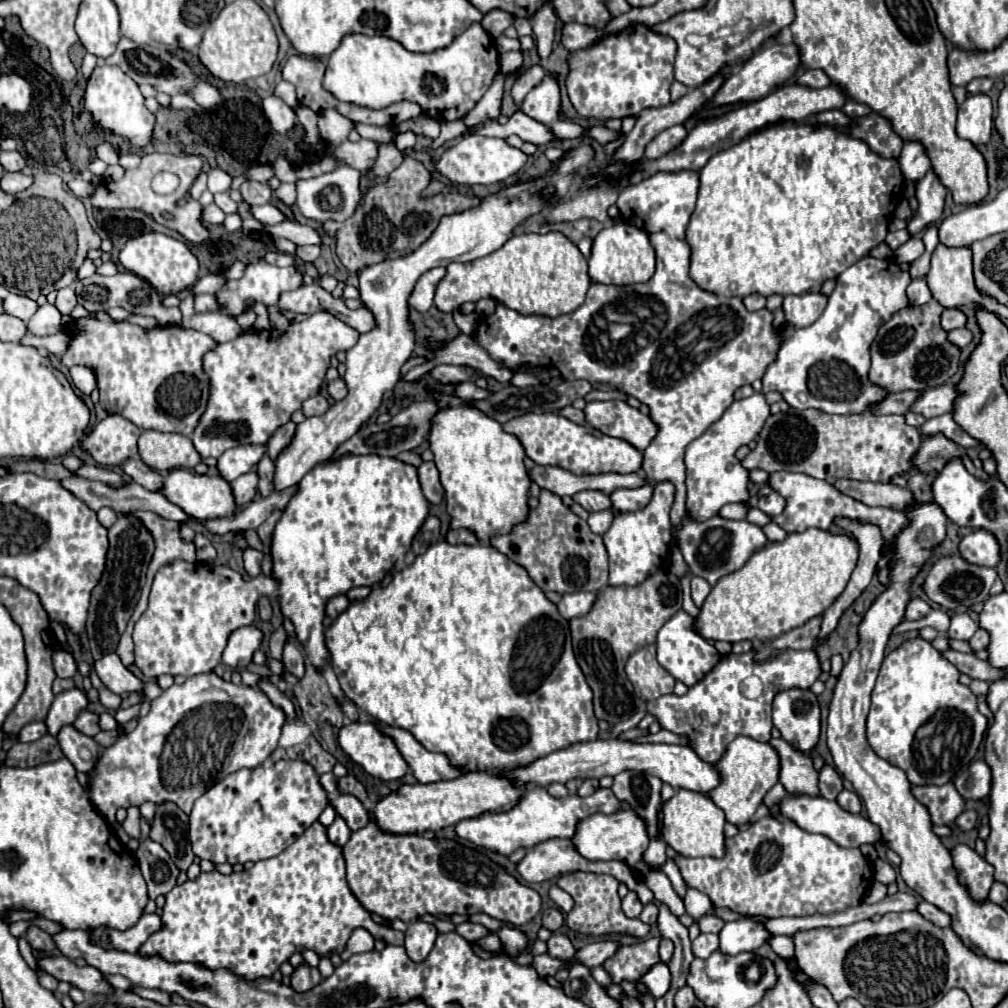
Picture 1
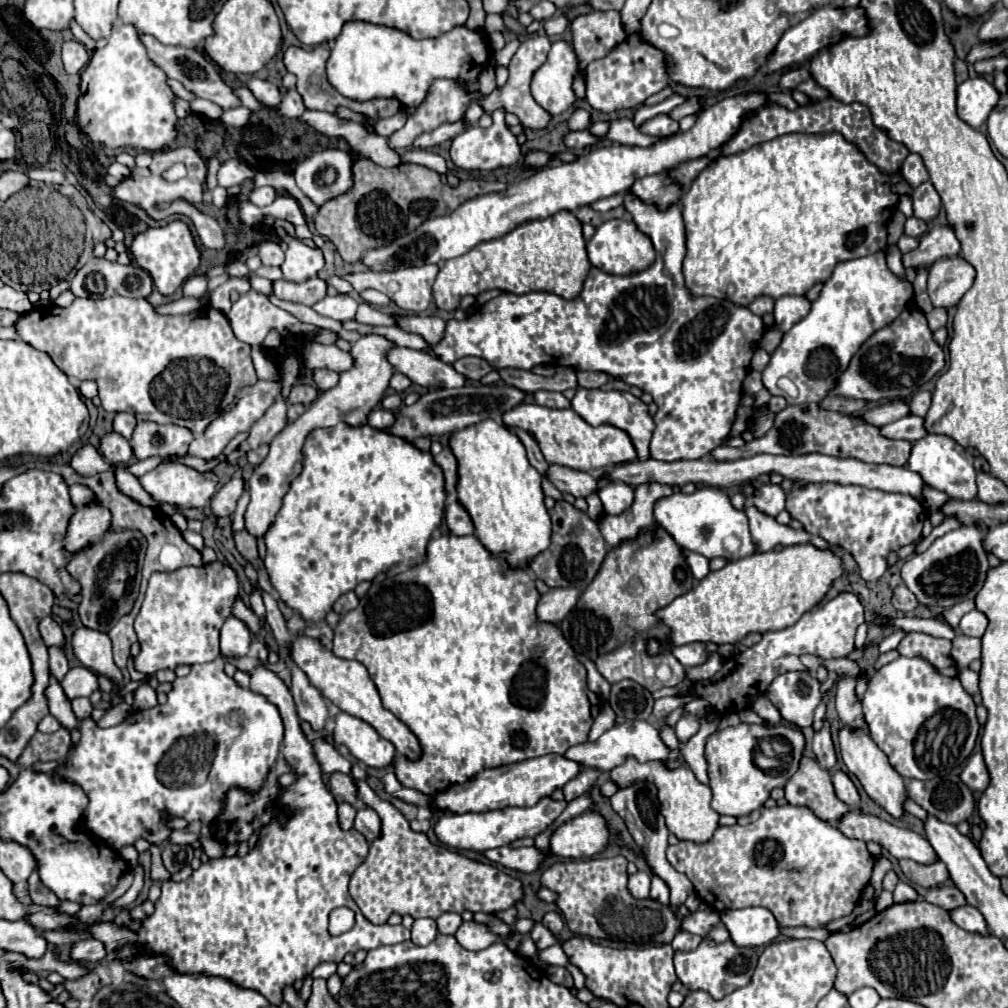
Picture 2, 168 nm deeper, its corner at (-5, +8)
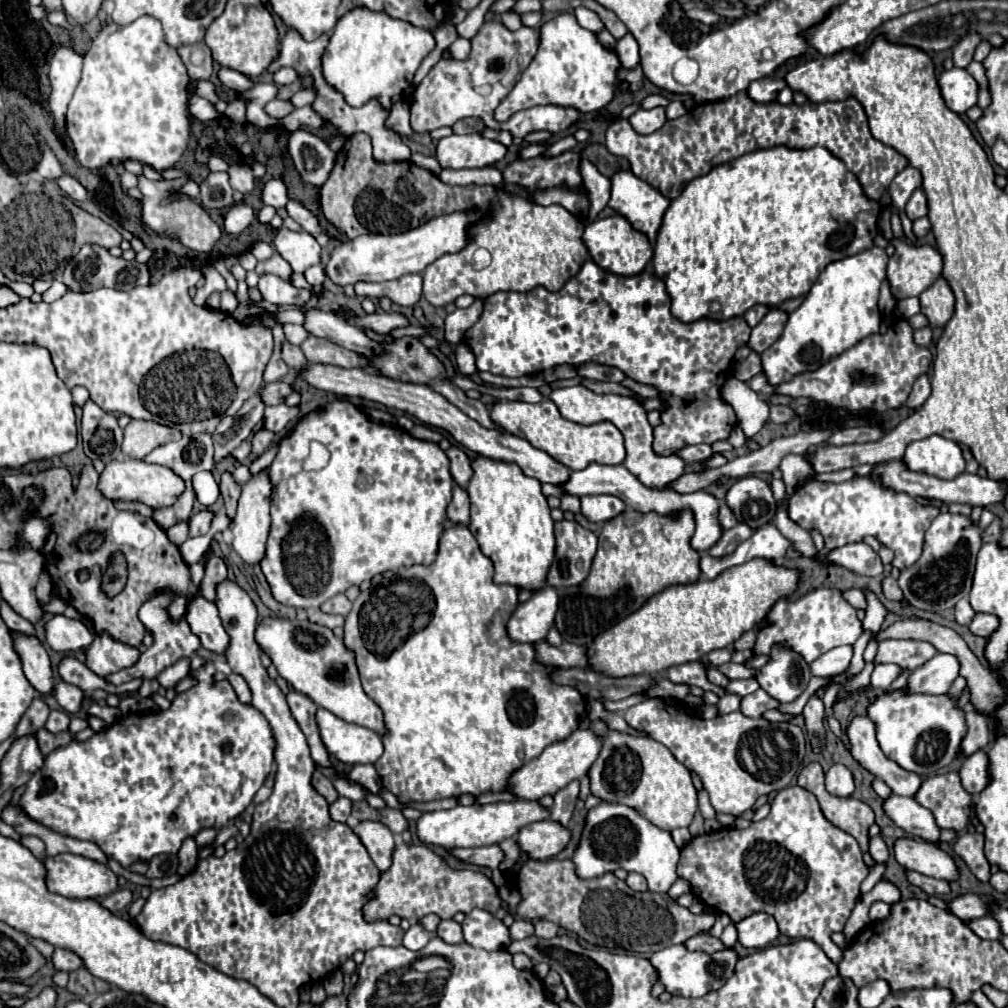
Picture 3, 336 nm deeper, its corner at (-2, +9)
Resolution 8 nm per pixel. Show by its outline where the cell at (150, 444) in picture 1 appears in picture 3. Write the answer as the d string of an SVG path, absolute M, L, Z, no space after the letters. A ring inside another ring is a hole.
M131 419L129 425L125 427L125 439L123 439L121 451L133 459L143 459L157 445L171 443L179 439L179 435L181 435L179 431L165 425L157 425L155 421Z

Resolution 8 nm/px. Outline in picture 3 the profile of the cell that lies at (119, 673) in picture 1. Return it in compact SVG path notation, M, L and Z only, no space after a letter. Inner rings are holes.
M53 615L45 623L45 639L53 651L77 653L89 647L89 643L93 641L93 635L79 619L69 619L65 615Z

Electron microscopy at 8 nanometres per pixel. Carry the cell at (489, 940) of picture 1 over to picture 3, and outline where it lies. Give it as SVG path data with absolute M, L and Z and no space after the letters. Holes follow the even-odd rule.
M453 919L449 921L441 921L437 925L437 933L439 939L443 939L445 943L461 943L463 941L463 933L461 933L461 925L455 923Z

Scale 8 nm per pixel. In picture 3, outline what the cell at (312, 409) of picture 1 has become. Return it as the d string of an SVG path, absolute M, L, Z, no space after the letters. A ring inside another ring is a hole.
M275 381L275 383L265 383L259 389L259 397L265 405L279 405L285 401L285 397L293 391L291 385L283 383L283 381Z

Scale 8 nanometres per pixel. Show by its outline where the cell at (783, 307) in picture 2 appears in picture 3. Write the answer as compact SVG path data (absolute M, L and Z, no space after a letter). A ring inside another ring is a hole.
M771 309L763 317L763 321L757 327L753 327L747 347L755 353L763 353L769 345L777 341L777 337L781 337L781 329L785 327L785 321L787 321L787 313L779 309Z

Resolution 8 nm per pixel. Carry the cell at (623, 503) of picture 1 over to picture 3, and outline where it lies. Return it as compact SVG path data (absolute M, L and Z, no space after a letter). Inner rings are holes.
M613 495L581 497L581 515L593 523L603 523L625 511L625 503Z

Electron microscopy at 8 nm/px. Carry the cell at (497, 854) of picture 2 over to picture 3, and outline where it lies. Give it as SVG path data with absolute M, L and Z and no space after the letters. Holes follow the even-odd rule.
M499 845L473 847L473 849L451 849L449 853L455 855L457 859L461 859L463 863L479 865L479 867L487 867L487 869L497 869L497 865L501 863L501 857L503 857Z

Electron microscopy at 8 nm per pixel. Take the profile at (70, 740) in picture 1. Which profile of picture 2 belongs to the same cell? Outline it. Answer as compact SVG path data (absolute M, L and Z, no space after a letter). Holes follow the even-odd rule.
M50 676L50 686L46 690L46 696L48 696L48 706L50 706L50 714L54 718L58 718L60 726L66 728L66 730L74 730L74 728L80 728L80 722L78 718L72 714L72 706L70 706L70 700L64 698L64 692L62 692L62 686Z

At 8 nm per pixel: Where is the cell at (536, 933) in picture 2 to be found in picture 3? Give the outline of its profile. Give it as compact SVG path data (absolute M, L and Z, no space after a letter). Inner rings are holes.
M515 919L515 923L509 927L511 939L525 939L525 937L531 937L533 933L535 933L533 923L525 921L525 919Z

